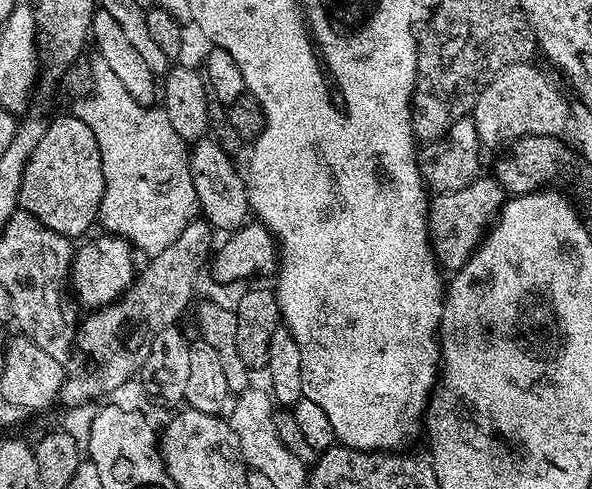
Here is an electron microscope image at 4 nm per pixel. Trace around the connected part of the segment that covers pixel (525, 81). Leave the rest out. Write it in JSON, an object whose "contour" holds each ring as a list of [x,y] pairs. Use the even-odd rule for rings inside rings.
{"contour":[[[520,64],[503,70],[486,86],[475,101],[473,121],[484,147],[506,147],[525,136],[562,135],[569,126],[569,106],[563,94],[535,67]]]}

